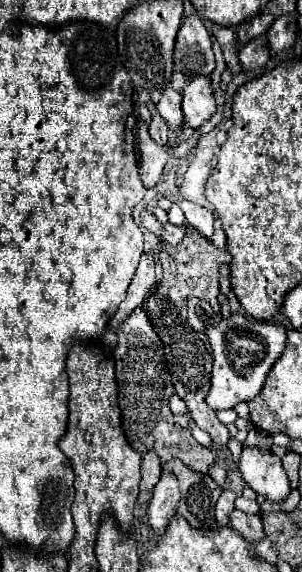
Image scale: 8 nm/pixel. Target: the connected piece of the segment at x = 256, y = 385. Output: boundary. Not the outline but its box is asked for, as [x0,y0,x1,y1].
[196,306,286,410]

